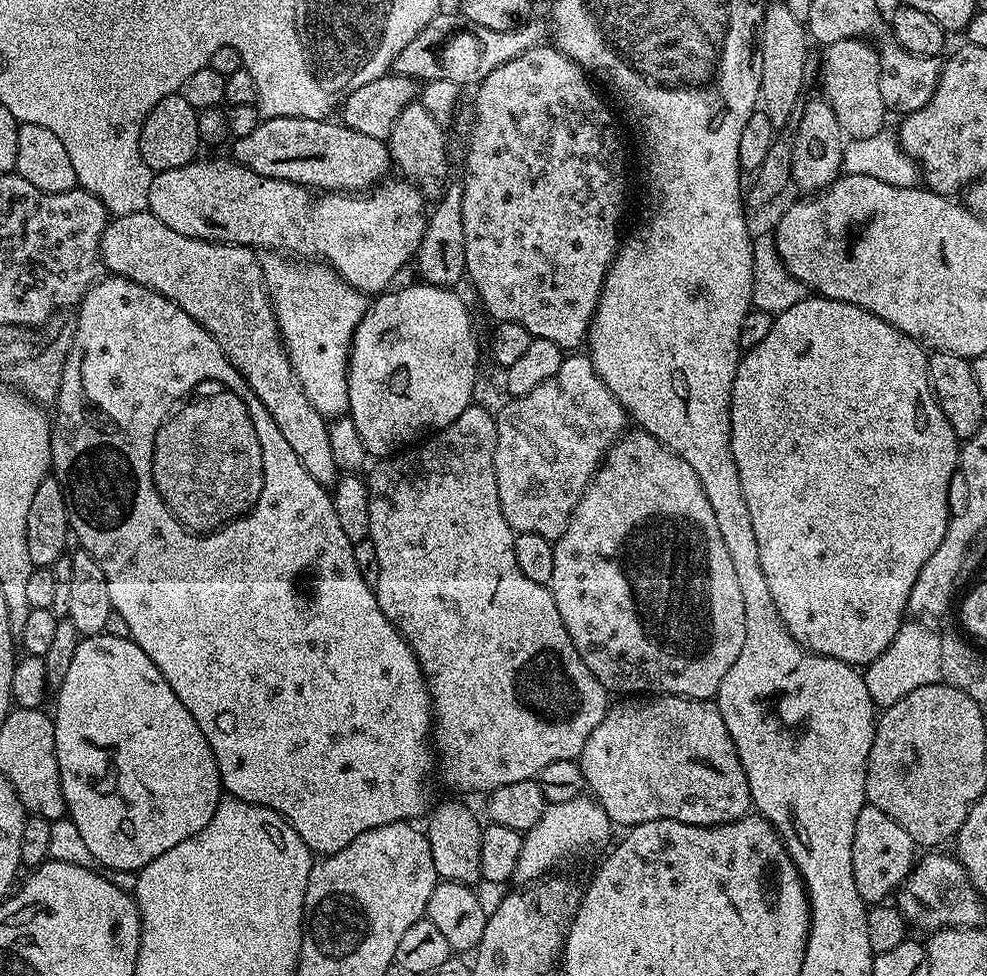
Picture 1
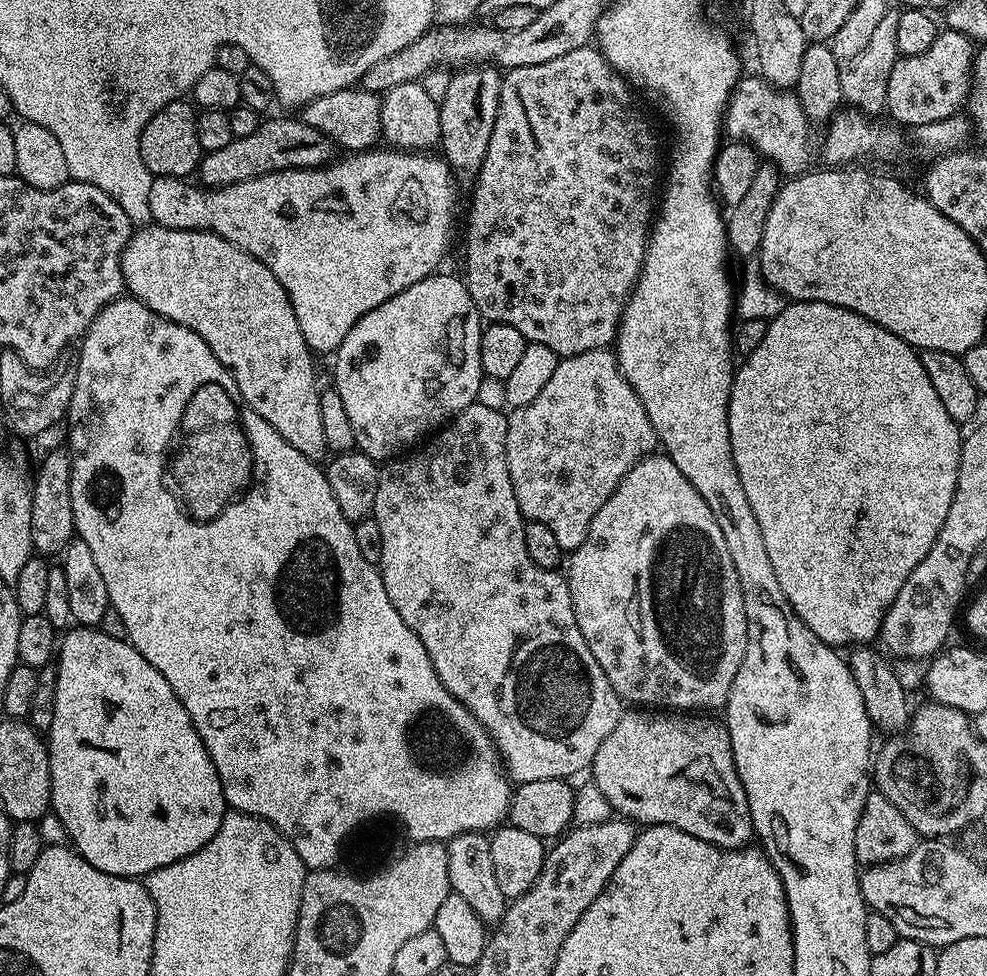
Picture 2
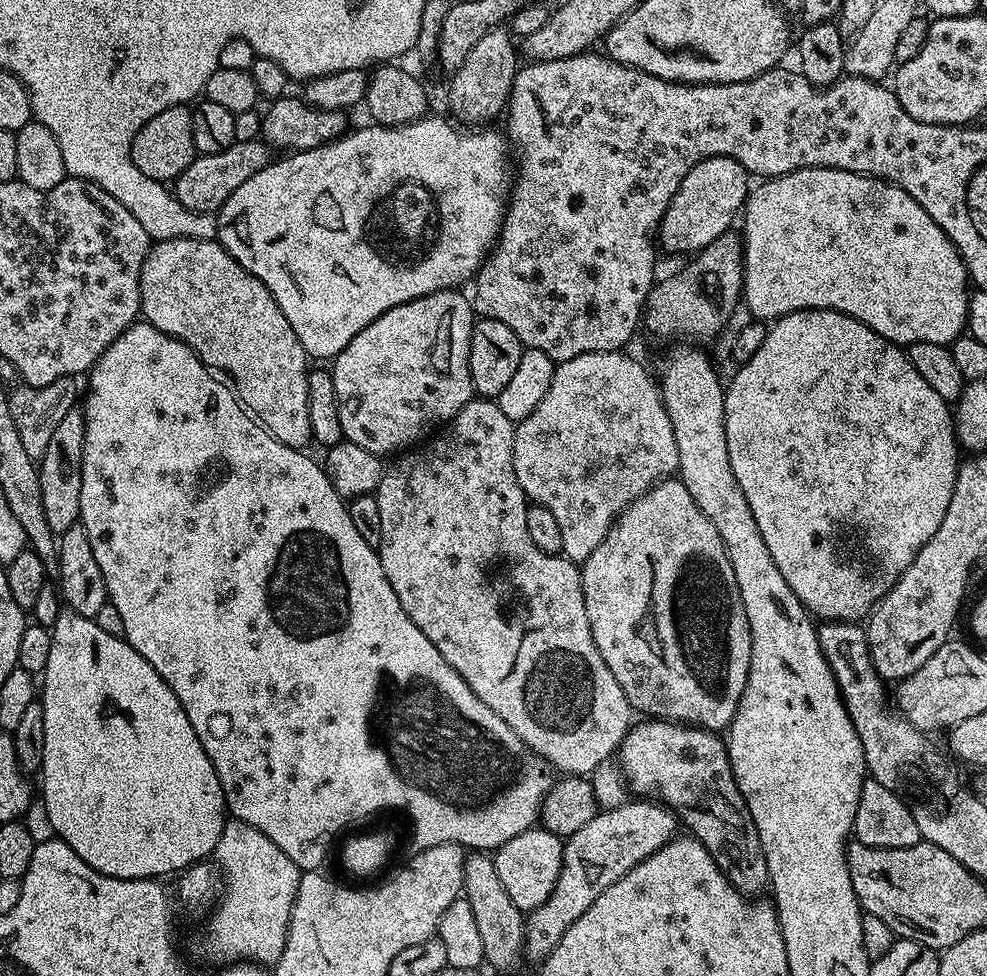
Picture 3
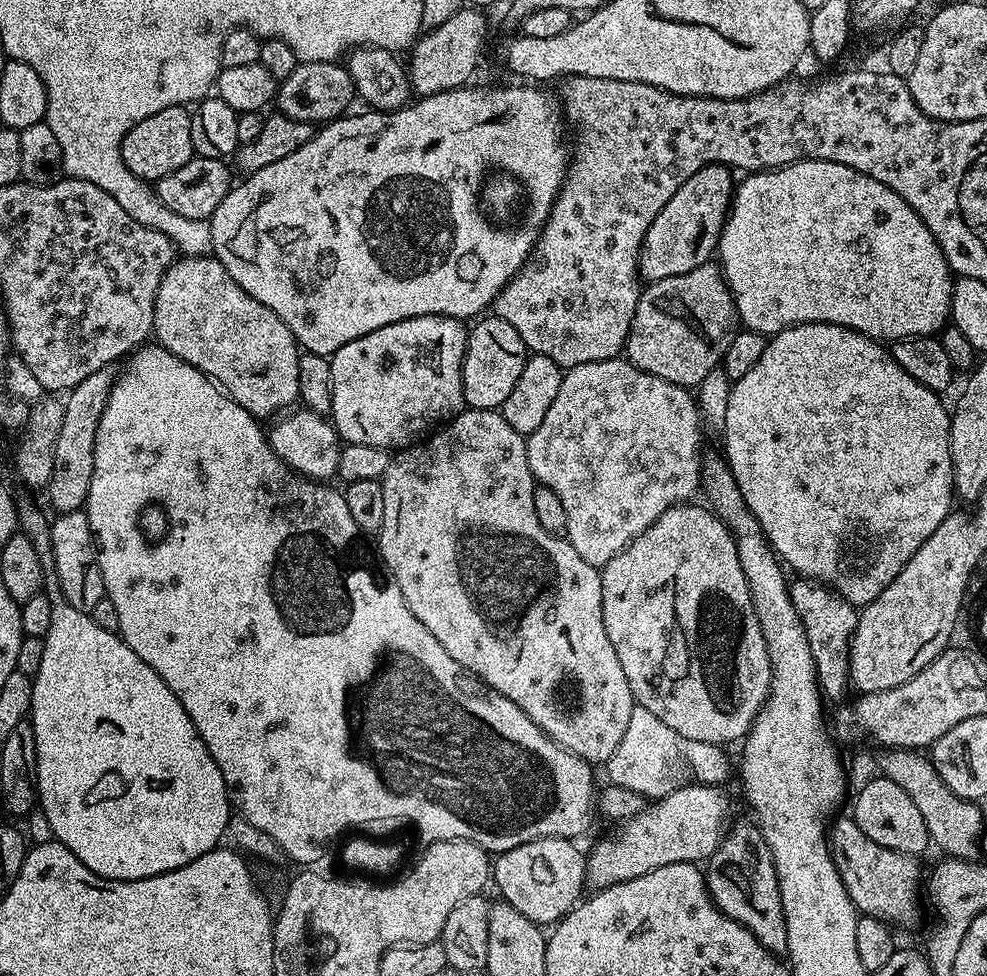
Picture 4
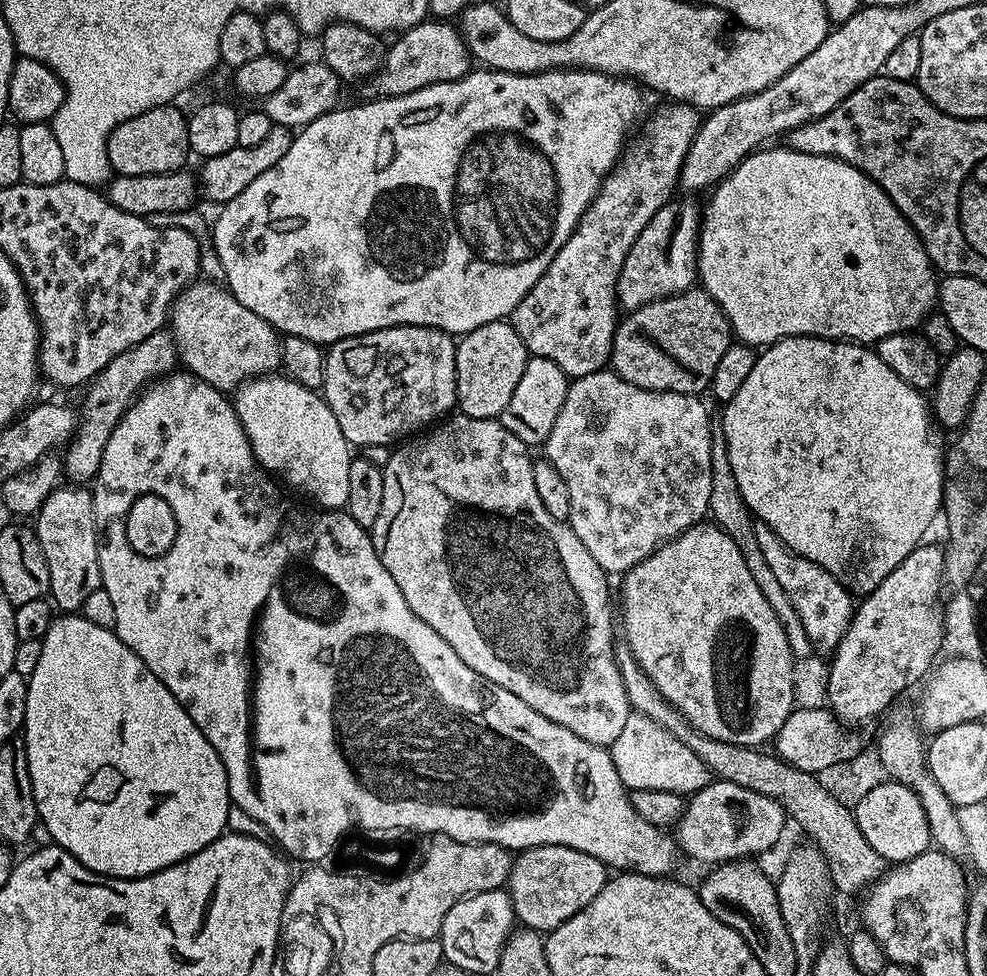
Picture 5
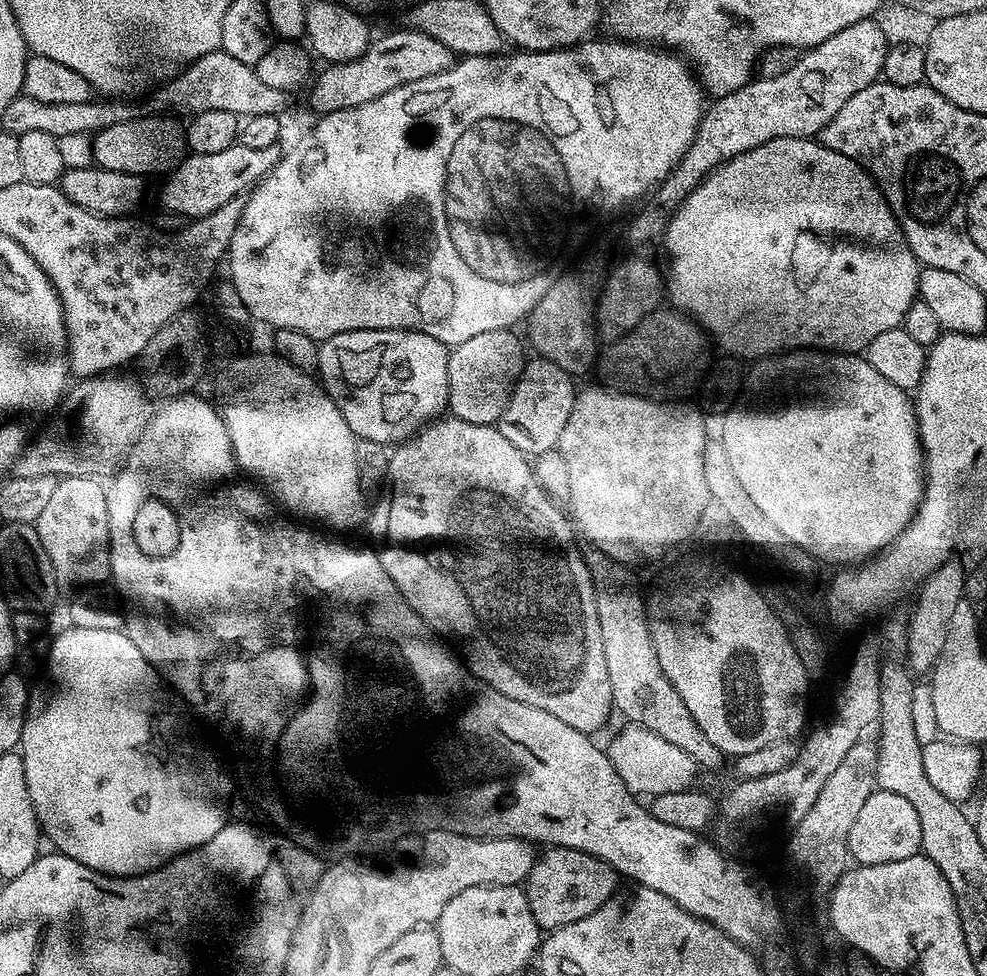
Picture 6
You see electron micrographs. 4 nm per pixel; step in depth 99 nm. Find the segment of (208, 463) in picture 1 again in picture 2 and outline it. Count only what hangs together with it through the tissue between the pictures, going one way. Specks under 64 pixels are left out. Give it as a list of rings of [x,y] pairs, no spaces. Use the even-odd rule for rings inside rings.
[[[207,383],[191,396],[184,412],[182,422],[188,434],[173,453],[170,472],[178,484],[185,511],[195,520],[213,520],[251,483],[252,452],[243,427],[237,422],[238,407],[234,402],[235,397],[224,387]]]

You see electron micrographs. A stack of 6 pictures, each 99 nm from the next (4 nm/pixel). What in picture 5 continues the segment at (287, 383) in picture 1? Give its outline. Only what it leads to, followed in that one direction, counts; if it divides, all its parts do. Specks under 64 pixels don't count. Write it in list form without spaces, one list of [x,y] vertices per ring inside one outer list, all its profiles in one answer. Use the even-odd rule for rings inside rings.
[[[193,282],[177,296],[170,313],[170,331],[179,361],[193,376],[228,394],[257,376],[275,373],[281,367],[281,337],[275,328],[246,310],[227,287],[211,282]]]

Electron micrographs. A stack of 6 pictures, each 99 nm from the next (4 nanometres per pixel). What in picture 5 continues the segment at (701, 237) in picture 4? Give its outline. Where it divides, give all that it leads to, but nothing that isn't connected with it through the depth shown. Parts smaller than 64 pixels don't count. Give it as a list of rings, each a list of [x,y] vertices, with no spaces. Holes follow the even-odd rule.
[[[669,201],[646,224],[642,234],[634,238],[626,262],[622,262],[622,274],[616,283],[616,303],[625,313],[638,310],[655,300],[676,296],[689,291],[697,283],[696,248],[700,245],[699,205],[688,201]]]

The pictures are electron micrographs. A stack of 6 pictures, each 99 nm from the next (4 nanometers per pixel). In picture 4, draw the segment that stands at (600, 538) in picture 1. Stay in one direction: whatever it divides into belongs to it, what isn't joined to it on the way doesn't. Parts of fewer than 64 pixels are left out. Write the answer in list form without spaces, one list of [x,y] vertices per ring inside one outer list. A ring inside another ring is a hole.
[[[696,502],[676,504],[662,518],[658,518],[634,542],[617,554],[612,561],[605,564],[601,573],[602,582],[602,622],[606,622],[606,634],[610,637],[610,646],[614,646],[614,654],[618,654],[618,662],[622,662],[622,671],[626,674],[626,682],[630,682],[632,699],[639,707],[651,710],[657,718],[662,718],[670,730],[682,734],[682,738],[690,738],[694,742],[710,742],[728,746],[731,740],[743,741],[760,709],[768,701],[768,692],[772,688],[772,667],[766,638],[762,638],[762,626],[758,622],[758,614],[754,612],[754,602],[750,596],[750,586],[746,582],[746,574],[742,574],[742,562],[738,562],[736,540],[732,532],[723,524],[716,513],[707,507],[699,508]]]

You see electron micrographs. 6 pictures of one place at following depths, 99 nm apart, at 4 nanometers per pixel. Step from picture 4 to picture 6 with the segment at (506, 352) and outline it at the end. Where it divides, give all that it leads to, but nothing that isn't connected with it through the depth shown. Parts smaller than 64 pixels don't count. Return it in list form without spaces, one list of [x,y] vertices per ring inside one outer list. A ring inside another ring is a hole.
[[[485,330],[467,342],[455,345],[448,354],[448,407],[455,419],[475,424],[495,425],[524,369],[525,345],[515,331]]]

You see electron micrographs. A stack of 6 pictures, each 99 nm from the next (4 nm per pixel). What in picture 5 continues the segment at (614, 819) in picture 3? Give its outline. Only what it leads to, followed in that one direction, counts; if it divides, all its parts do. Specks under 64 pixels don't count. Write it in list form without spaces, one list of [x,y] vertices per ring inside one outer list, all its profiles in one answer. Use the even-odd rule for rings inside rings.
[[[713,779],[702,790],[693,792],[687,797],[682,818],[674,826],[676,847],[692,860],[707,866],[719,866],[729,860],[747,860],[759,857],[759,852],[768,852],[780,840],[784,832],[786,813],[784,807],[774,798],[766,798],[766,794],[758,794],[754,790],[746,790],[746,786],[734,786],[734,782]]]

